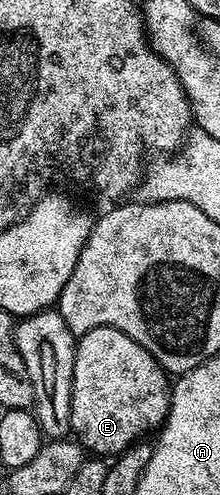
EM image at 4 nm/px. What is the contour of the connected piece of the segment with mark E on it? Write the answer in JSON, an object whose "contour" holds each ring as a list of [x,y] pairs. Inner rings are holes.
{"contour":[[[106,325],[80,334],[73,354],[69,427],[90,454],[122,453],[144,433],[160,430],[169,415],[170,396],[170,378],[135,339]]]}

